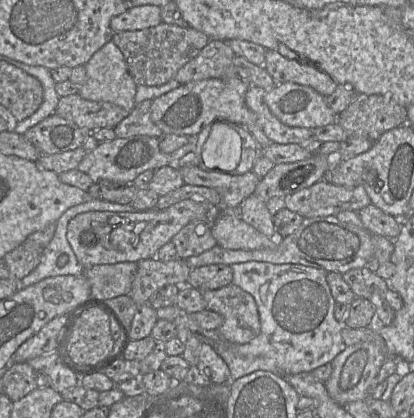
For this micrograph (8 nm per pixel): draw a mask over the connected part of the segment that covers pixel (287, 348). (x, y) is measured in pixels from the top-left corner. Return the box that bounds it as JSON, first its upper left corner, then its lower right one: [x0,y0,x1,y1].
[212,261,347,381]

